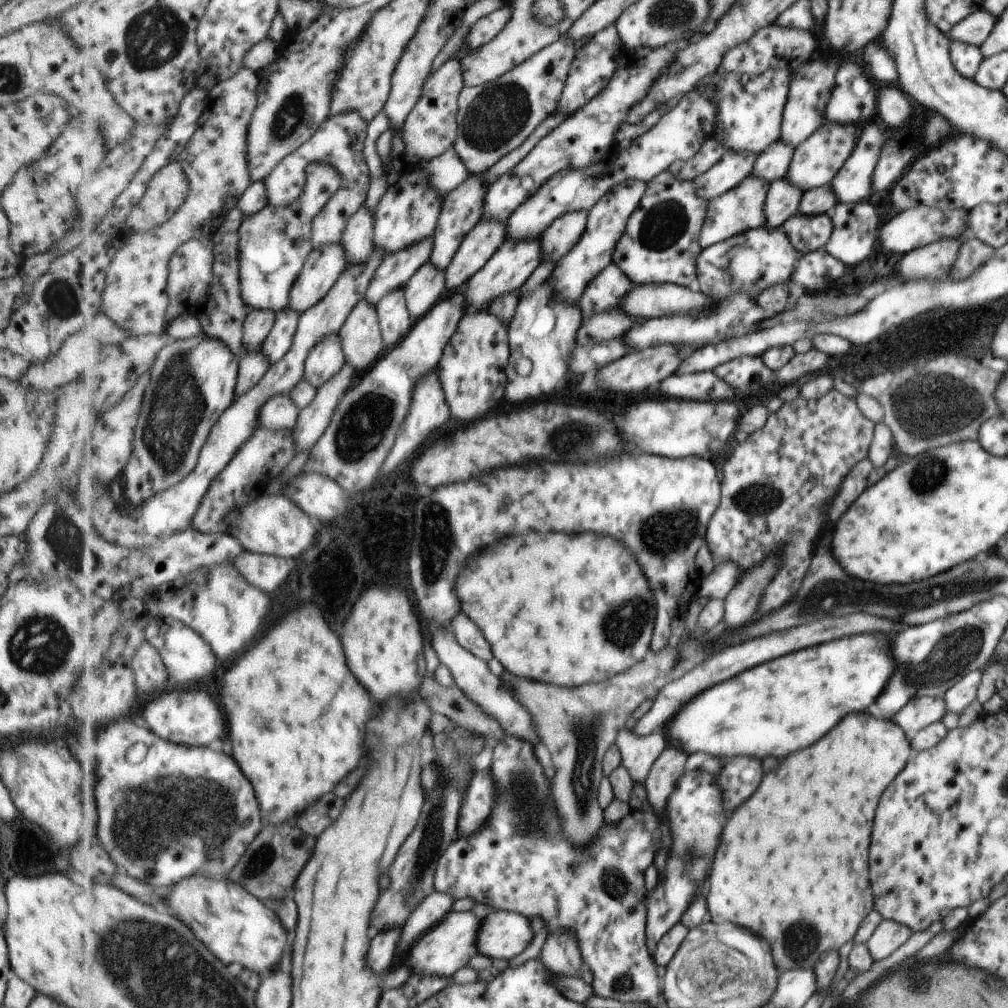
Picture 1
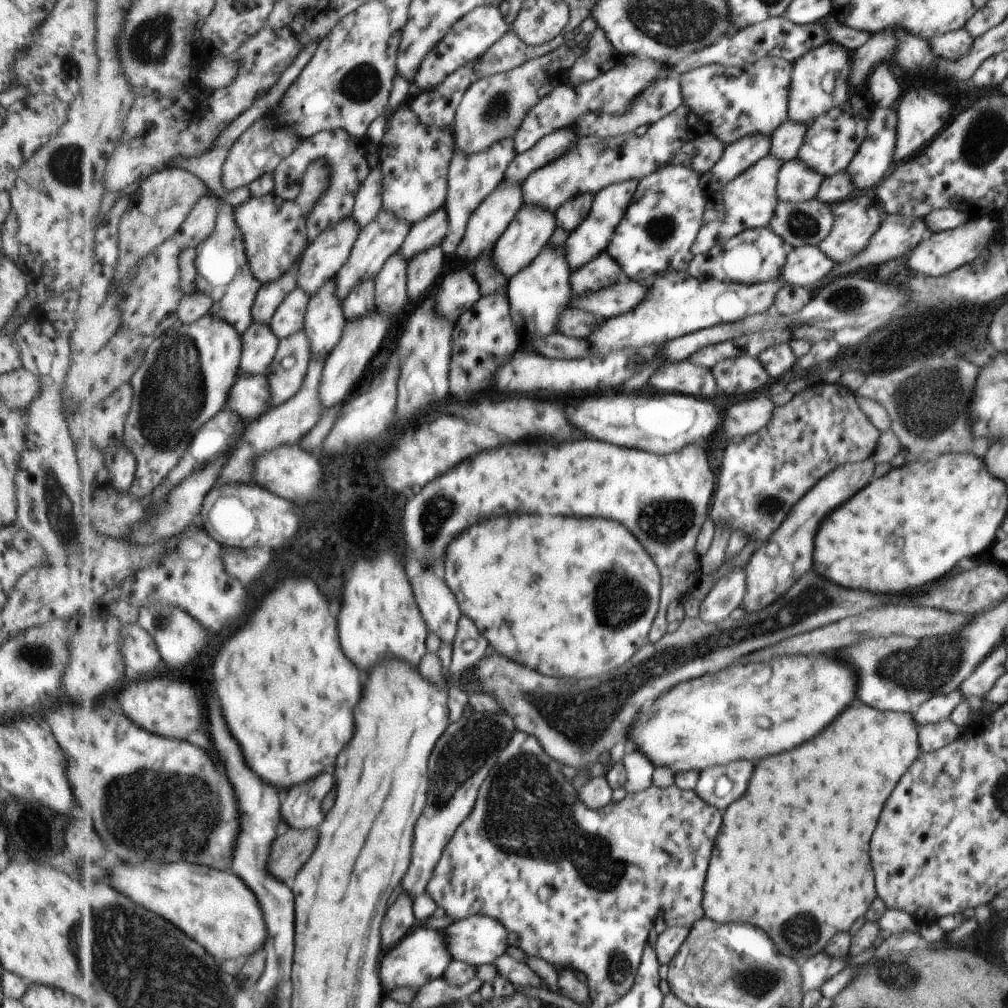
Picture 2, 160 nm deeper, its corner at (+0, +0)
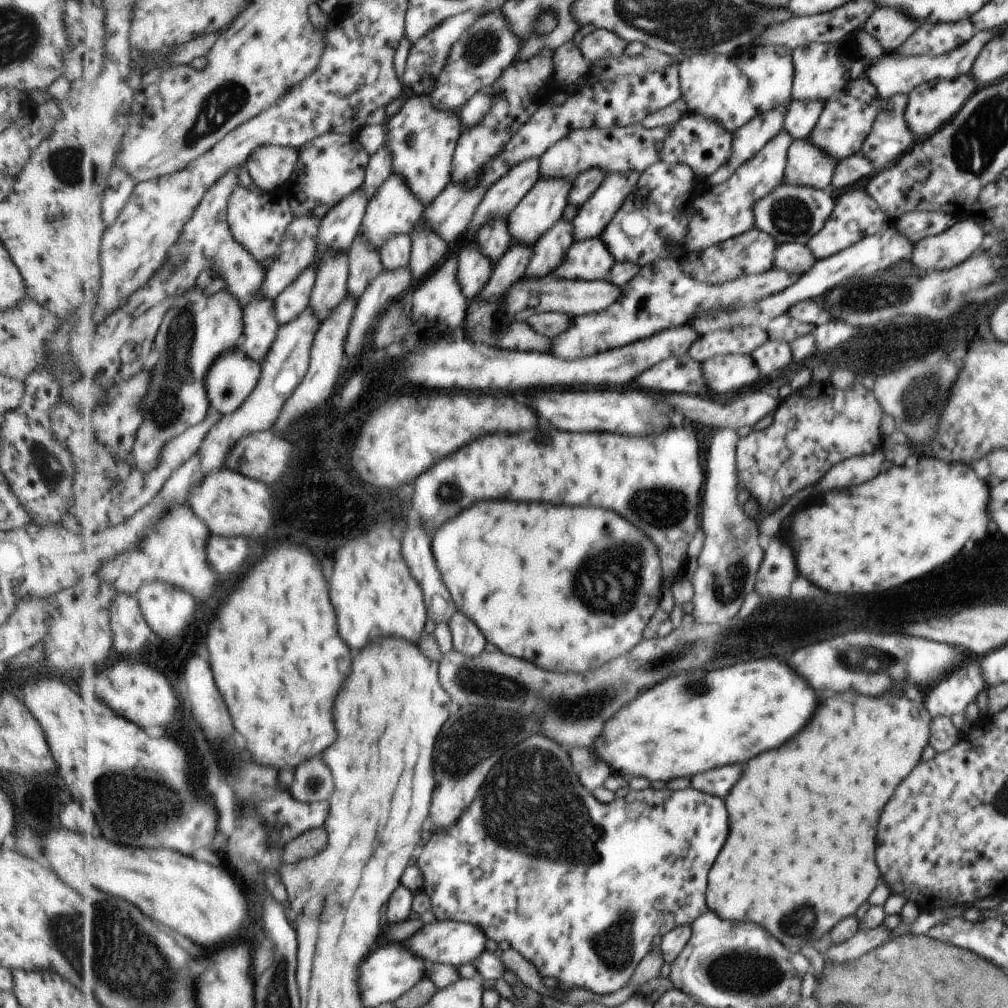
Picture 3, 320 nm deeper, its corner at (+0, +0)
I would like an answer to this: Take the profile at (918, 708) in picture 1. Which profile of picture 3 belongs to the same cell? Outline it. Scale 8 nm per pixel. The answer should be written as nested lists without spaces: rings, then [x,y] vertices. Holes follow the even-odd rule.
[[[965,662],[961,668],[957,668],[957,672],[953,672],[947,680],[941,680],[933,690],[931,694],[927,696],[926,709],[931,713],[932,717],[939,716],[953,716],[953,714],[959,714],[963,711],[965,706],[969,702],[974,702],[975,697],[981,690],[987,690],[986,682],[980,671],[980,664],[977,662]]]

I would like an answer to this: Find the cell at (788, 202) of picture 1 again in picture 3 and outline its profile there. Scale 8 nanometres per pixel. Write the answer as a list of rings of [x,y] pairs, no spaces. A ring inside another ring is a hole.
[[[807,138],[793,139],[787,147],[782,180],[797,186],[829,190],[838,160]]]

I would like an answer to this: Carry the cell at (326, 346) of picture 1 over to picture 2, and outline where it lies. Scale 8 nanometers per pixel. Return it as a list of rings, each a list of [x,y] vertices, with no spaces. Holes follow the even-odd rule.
[[[338,274],[310,297],[304,329],[311,343],[311,361],[326,362],[339,344],[346,325],[343,299],[338,293]]]

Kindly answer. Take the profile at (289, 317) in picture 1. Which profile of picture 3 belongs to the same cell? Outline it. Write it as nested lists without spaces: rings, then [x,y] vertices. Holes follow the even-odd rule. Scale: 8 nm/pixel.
[[[311,264],[275,298],[277,318],[281,325],[293,320],[309,306],[315,283],[316,268]]]

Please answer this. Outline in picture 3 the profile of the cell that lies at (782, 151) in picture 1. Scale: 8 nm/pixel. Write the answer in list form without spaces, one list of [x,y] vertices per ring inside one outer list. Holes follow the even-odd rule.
[[[792,99],[786,106],[782,129],[793,139],[807,138],[813,130],[824,102]]]

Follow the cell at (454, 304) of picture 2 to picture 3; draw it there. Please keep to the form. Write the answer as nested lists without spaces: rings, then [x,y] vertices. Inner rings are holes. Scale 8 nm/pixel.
[[[475,240],[459,258],[459,282],[467,298],[477,298],[483,284],[487,286],[495,270],[494,260],[481,252],[480,244]]]

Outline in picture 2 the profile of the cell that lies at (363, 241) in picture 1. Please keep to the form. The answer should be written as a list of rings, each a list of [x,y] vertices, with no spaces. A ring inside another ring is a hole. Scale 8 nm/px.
[[[378,163],[371,169],[370,175],[364,180],[359,189],[354,204],[353,218],[363,230],[369,222],[375,220],[380,210],[384,208],[384,174],[382,166]]]

